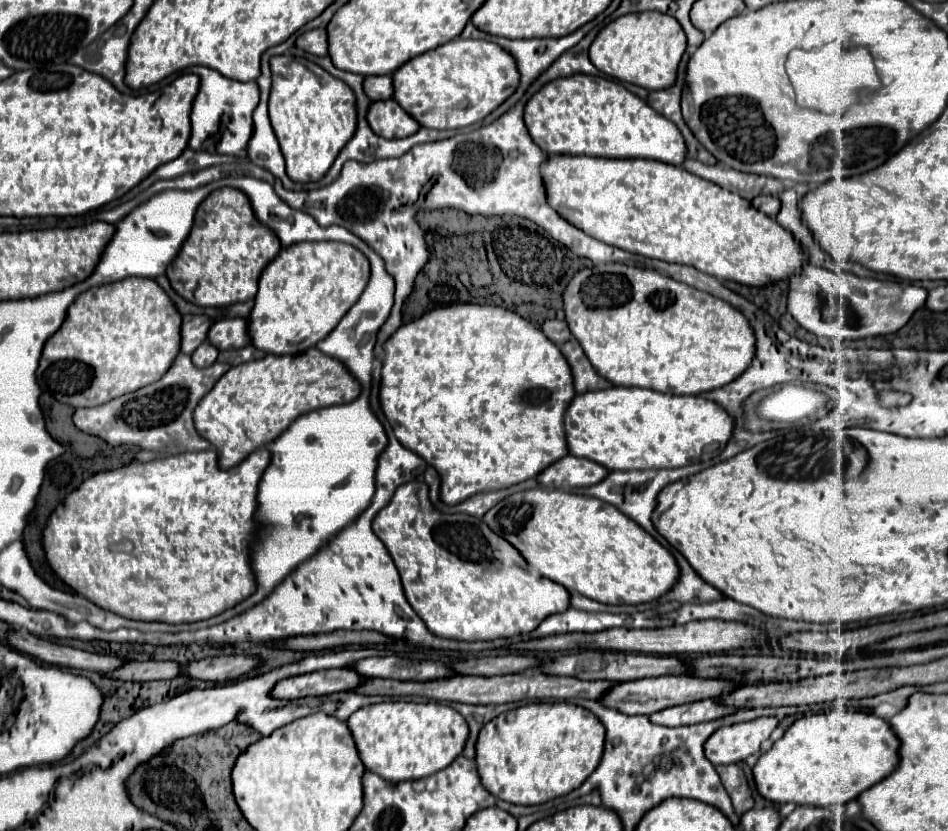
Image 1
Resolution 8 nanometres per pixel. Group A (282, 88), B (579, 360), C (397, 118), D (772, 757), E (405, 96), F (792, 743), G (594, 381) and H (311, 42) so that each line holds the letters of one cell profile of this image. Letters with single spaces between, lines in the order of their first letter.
A
B G
C
D F
E
H

